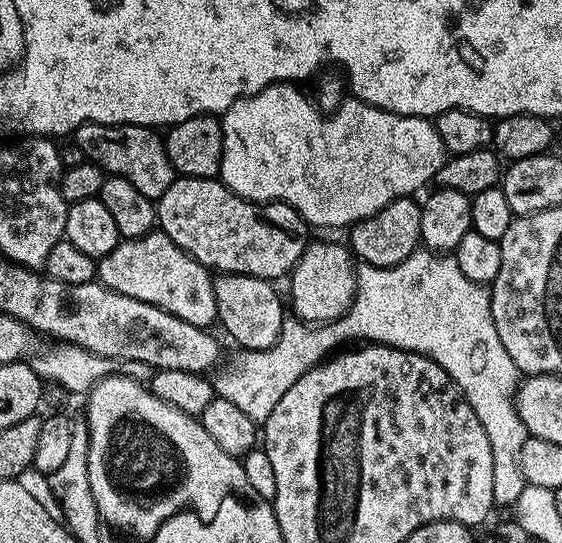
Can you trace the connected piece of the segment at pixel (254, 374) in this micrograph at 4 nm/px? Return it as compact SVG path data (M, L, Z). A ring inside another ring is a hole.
M425 249L413 251L411 255L404 257L404 261L391 267L362 263L357 272L358 288L345 315L321 325L304 323L297 317L283 318L276 345L263 351L235 350L235 355L213 372L213 394L224 401L232 401L232 405L237 405L244 414L252 417L254 423L262 425L272 409L276 409L280 397L284 397L284 393L288 393L288 389L292 389L292 385L296 385L296 381L300 381L304 373L318 366L335 349L346 345L341 343L346 343L349 339L362 339L358 341L399 347L402 351L427 355L429 359L436 361L436 365L440 365L440 369L444 369L444 373L448 373L448 377L452 377L455 385L462 390L462 396L466 398L468 405L472 405L472 413L480 417L480 425L484 425L484 433L488 433L488 445L492 445L492 497L499 508L513 508L514 502L528 485L520 469L520 449L524 449L524 441L528 436L524 421L520 421L516 402L520 372L516 361L508 357L508 349L504 349L504 344L500 342L500 333L496 333L490 308L491 292L483 284L468 281L468 277L464 277L453 254Z

